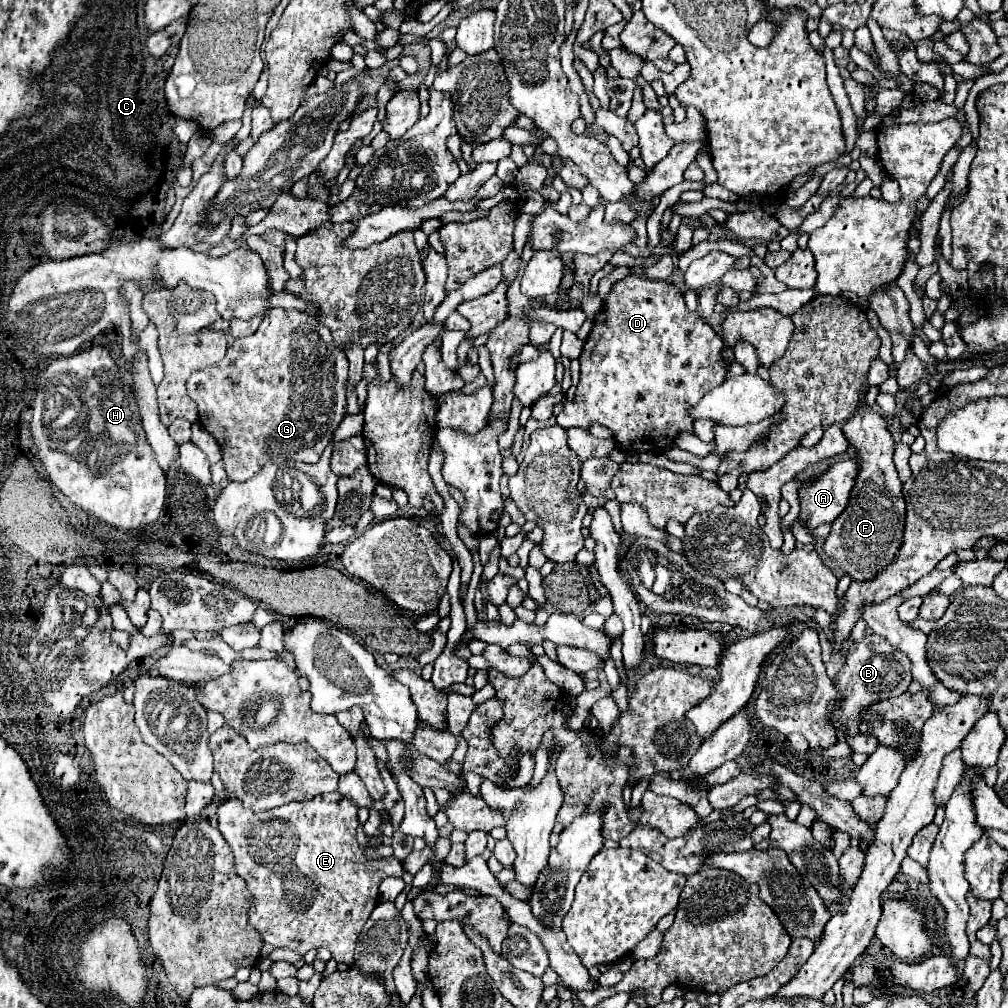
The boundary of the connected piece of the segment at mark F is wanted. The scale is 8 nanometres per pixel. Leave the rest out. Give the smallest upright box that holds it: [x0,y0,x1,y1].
[824,408,906,580]

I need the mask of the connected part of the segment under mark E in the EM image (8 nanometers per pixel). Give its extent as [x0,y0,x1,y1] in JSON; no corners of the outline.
[218,792,404,966]

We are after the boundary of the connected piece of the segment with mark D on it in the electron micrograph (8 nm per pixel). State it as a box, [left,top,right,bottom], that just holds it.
[556,274,728,454]

